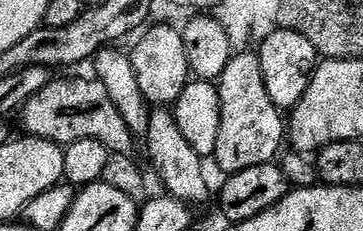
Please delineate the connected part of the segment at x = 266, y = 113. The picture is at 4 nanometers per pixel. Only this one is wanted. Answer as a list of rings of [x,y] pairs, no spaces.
[[[255,52],[236,53],[232,62],[226,67],[226,71],[218,79],[220,90],[220,114],[222,123],[220,124],[220,138],[216,144],[214,161],[220,164],[220,169],[224,175],[233,175],[246,171],[247,168],[258,167],[260,164],[275,162],[276,152],[280,149],[280,144],[286,141],[286,121],[282,116],[282,111],[272,102],[270,91],[266,89],[266,79],[264,71],[260,66],[260,58]]]

